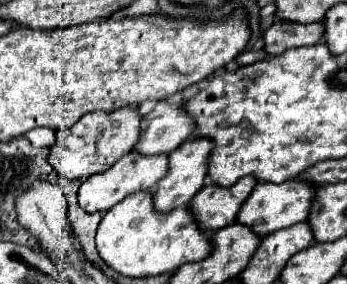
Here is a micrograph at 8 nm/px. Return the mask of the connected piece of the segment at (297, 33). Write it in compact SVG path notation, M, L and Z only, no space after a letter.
M277 19L263 35L265 41L265 51L271 55L279 55L285 49L293 47L305 47L305 45L315 45L321 43L325 35L325 25L319 23L293 23L285 19Z

